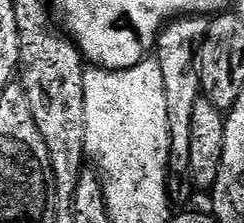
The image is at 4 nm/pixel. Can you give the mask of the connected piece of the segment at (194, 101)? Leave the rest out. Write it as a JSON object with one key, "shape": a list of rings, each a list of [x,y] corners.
{"shape":[[[181,16],[175,20],[169,20],[165,24],[164,29],[160,31],[160,37],[156,40],[156,46],[154,49],[154,59],[158,62],[158,66],[162,66],[162,83],[166,90],[166,118],[170,118],[170,150],[168,151],[168,195],[171,203],[184,204],[191,198],[192,192],[194,193],[194,185],[191,176],[188,175],[190,170],[190,122],[194,122],[194,110],[196,105],[201,103],[202,93],[200,90],[200,79],[198,78],[198,70],[196,69],[196,49],[202,46],[202,42],[206,38],[206,30],[208,29],[208,20],[202,16]]]}

